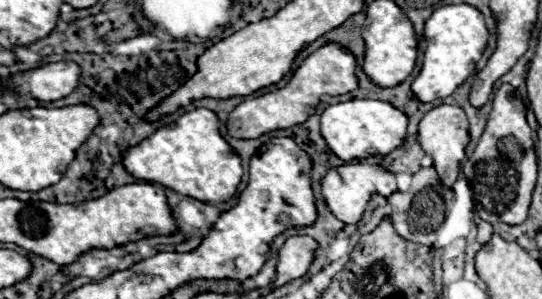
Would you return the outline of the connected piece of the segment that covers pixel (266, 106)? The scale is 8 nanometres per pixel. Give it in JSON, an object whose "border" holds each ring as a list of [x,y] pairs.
{"border":[[[328,43],[320,47],[318,51],[314,51],[304,59],[304,63],[294,71],[292,79],[284,87],[264,93],[256,99],[246,99],[238,107],[234,107],[226,123],[228,135],[236,139],[256,139],[262,133],[274,129],[288,129],[304,123],[314,113],[322,95],[342,95],[358,87],[354,69],[356,69],[356,59],[348,49],[336,43]]]}

